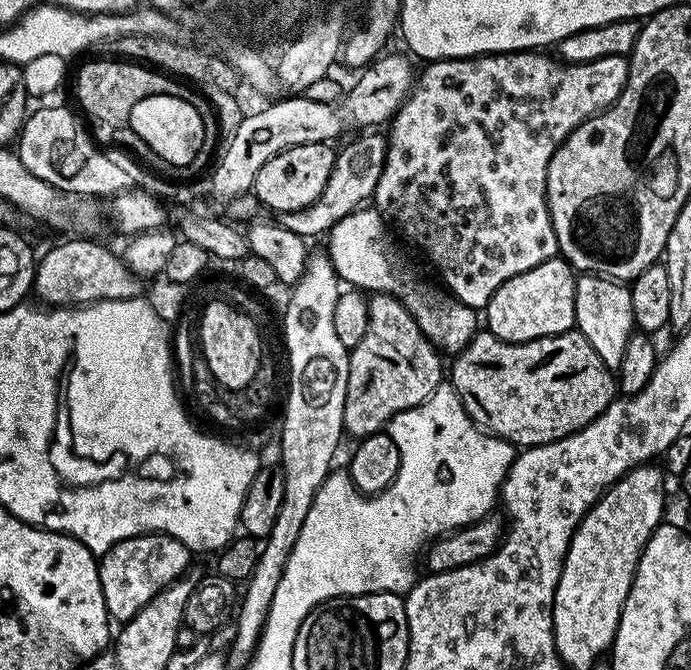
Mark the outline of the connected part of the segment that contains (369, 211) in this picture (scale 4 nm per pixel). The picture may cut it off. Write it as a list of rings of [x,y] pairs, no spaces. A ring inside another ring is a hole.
[[[372,206],[359,208],[342,218],[326,236],[326,251],[332,258],[332,265],[336,267],[336,275],[341,281],[348,283],[349,280],[352,283],[349,285],[365,293],[394,296],[401,300],[406,310],[410,310],[414,322],[418,322],[422,334],[426,334],[436,349],[444,354],[459,352],[478,331],[477,313],[469,310],[465,304],[454,302],[451,295],[436,296],[434,289],[420,288],[416,280],[404,280],[403,274],[396,272],[395,258],[388,256],[388,232],[390,233],[389,225],[382,222],[380,213]]]

